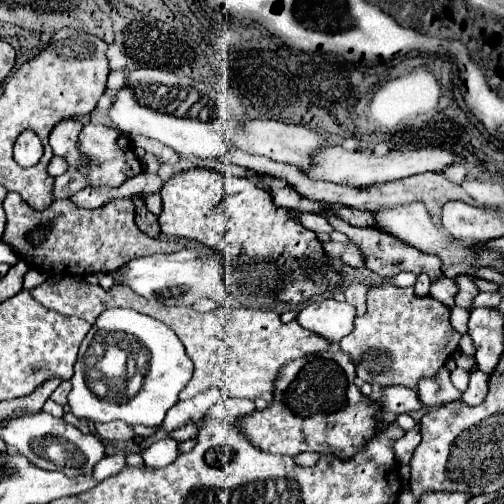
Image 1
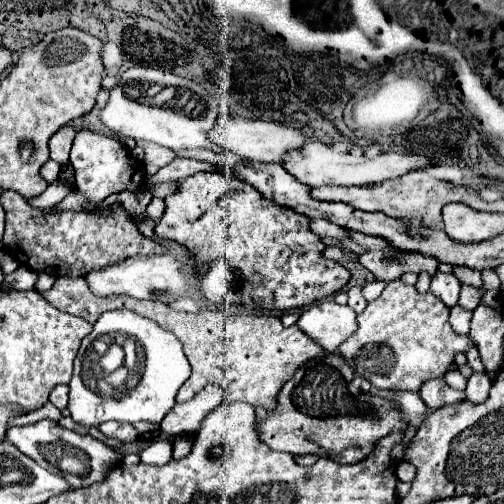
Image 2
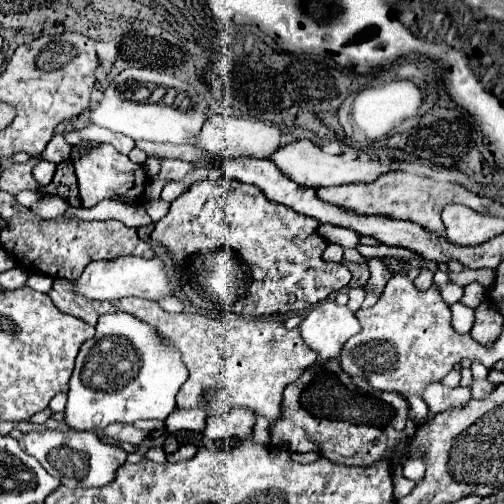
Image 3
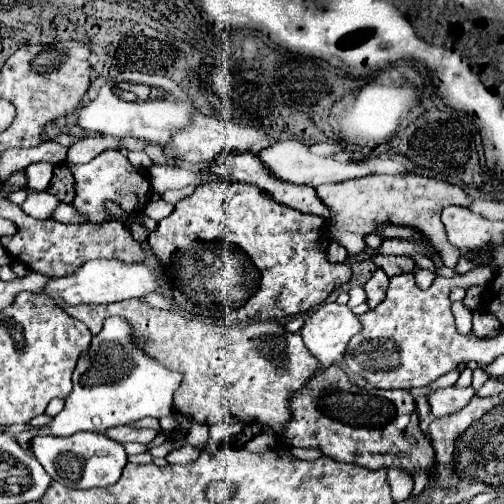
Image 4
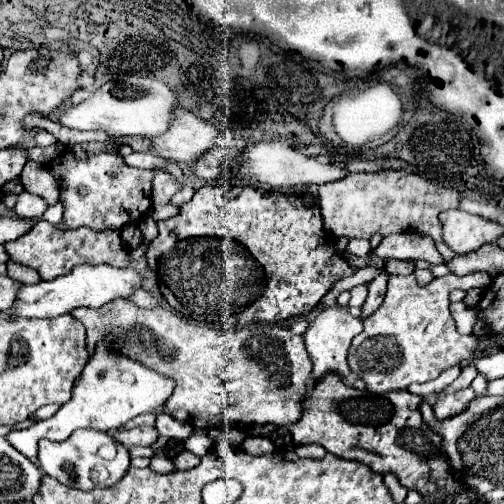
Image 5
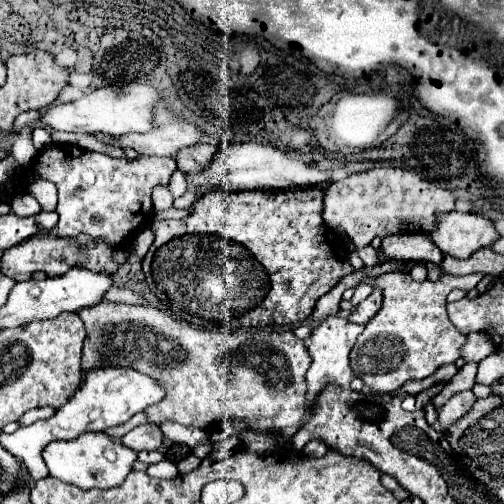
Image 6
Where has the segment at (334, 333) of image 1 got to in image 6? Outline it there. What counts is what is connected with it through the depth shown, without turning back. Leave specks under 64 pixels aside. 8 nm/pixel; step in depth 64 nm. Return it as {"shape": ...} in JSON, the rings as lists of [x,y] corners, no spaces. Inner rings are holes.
{"shape":[[[338,314],[326,316],[316,328],[312,326],[312,334],[306,340],[306,348],[312,356],[312,366],[308,368],[308,374],[306,374],[306,382],[308,382],[308,402],[306,404],[308,404],[308,408],[314,404],[316,396],[320,394],[320,388],[324,388],[324,384],[328,384],[328,382],[338,384],[340,388],[350,388],[352,370],[350,370],[348,354],[350,354],[352,344],[356,342],[356,336],[362,330],[364,330],[362,324],[354,324],[348,318],[338,316]]]}

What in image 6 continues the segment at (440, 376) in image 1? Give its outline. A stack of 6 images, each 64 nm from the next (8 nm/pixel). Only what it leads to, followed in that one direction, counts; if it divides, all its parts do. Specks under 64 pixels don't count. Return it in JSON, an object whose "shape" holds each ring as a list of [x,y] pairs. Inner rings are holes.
{"shape":[[[464,390],[456,396],[452,396],[442,408],[438,408],[438,420],[442,424],[442,430],[446,430],[452,422],[456,422],[462,414],[468,412],[468,408],[472,408],[472,404],[476,402],[476,396],[472,390]]]}

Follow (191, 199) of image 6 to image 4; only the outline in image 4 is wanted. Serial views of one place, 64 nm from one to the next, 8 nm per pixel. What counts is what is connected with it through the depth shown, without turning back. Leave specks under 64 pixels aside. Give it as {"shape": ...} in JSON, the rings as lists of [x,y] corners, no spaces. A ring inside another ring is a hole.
{"shape":[[[189,185],[184,188],[180,188],[180,190],[166,190],[166,192],[162,194],[162,198],[164,198],[166,202],[176,204],[176,202],[181,199],[190,196],[194,192],[195,188],[195,186]]]}

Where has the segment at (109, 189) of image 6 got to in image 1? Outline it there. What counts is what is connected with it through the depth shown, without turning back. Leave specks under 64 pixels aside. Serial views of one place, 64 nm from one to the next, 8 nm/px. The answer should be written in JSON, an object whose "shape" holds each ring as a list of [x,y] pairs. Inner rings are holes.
{"shape":[[[86,124],[80,132],[78,146],[80,146],[82,154],[92,158],[90,166],[80,168],[82,174],[88,176],[90,186],[104,186],[104,184],[120,186],[126,178],[132,178],[138,172],[142,172],[142,162],[136,158],[130,138],[116,128],[110,128],[110,126],[104,126],[104,124]]]}

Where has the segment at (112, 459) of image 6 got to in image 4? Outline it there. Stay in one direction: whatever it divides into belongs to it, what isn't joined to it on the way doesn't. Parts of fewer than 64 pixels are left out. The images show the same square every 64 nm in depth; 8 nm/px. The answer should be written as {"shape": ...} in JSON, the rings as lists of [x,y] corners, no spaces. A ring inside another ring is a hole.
{"shape":[[[76,432],[68,438],[62,436],[36,436],[30,442],[30,452],[40,460],[44,470],[68,488],[98,488],[114,484],[126,464],[126,452],[120,442],[110,440],[96,432]]]}

